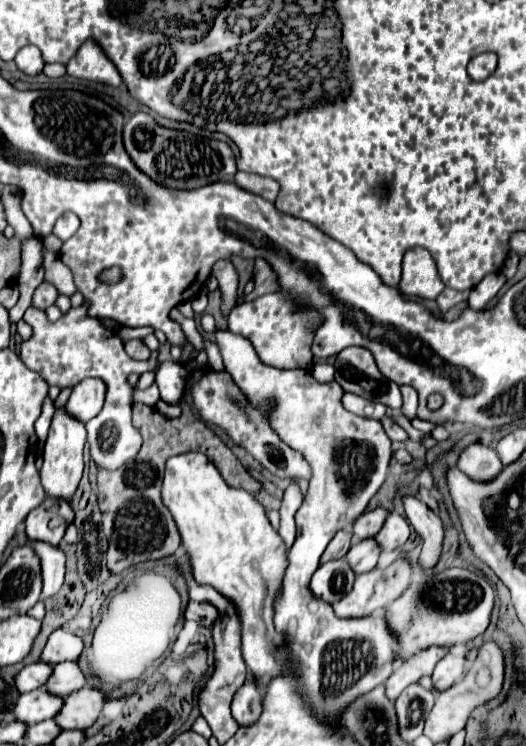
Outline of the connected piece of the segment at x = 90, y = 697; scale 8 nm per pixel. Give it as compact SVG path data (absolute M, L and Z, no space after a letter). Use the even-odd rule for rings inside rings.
M80 688L64 698L64 704L54 716L62 730L86 730L94 724L104 706L104 694L96 688Z

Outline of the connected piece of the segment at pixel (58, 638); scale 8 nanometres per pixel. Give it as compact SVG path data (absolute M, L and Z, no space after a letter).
M60 628L48 638L48 642L42 650L40 662L46 662L46 664L54 666L54 664L60 664L60 662L66 662L66 660L78 660L80 652L82 652L82 646L84 646L82 638L78 638L74 634L68 634Z

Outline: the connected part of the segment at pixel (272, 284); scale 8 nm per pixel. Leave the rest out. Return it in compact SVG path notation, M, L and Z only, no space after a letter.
M258 258L256 264L254 264L254 280L256 280L254 290L248 294L248 298L244 296L242 302L260 298L260 296L264 296L266 292L270 294L270 292L278 292L278 290L280 290L278 274L276 274L276 272L270 268L270 264L266 264L266 260L262 260L262 258Z

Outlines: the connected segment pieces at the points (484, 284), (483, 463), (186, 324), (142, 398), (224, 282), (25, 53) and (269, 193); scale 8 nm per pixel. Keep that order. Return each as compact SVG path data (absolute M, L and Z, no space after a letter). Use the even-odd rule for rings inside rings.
M502 274L484 276L484 280L470 292L468 304L474 310L484 310L488 306L488 302L498 294L498 290L504 286L504 282L506 282L506 278Z
M472 444L466 450L462 450L458 468L466 476L470 476L470 480L486 482L486 480L498 476L498 472L502 472L504 466L502 466L496 450L482 446L482 444Z
M173 308L170 312L170 318L178 322L184 331L187 339L193 344L197 351L205 350L204 341L201 333L198 331L195 320L185 318L177 309Z
M152 384L144 392L140 392L138 388L134 390L134 402L144 402L144 404L150 404L150 406L156 406L158 400L160 400L160 392L158 392L158 386L156 384Z
M218 260L212 266L212 274L220 282L220 292L222 292L222 314L228 316L230 310L236 306L236 296L238 296L238 272L232 264L232 260Z
M26 46L22 48L16 58L14 58L18 70L22 70L28 76L34 76L34 46Z
M238 172L238 174L234 176L234 180L236 180L238 186L242 186L244 190L248 190L248 192L252 192L252 194L262 196L264 200L274 202L274 200L278 198L280 188L278 188L278 182L272 180L272 178L264 178L264 176L258 176L258 174Z

